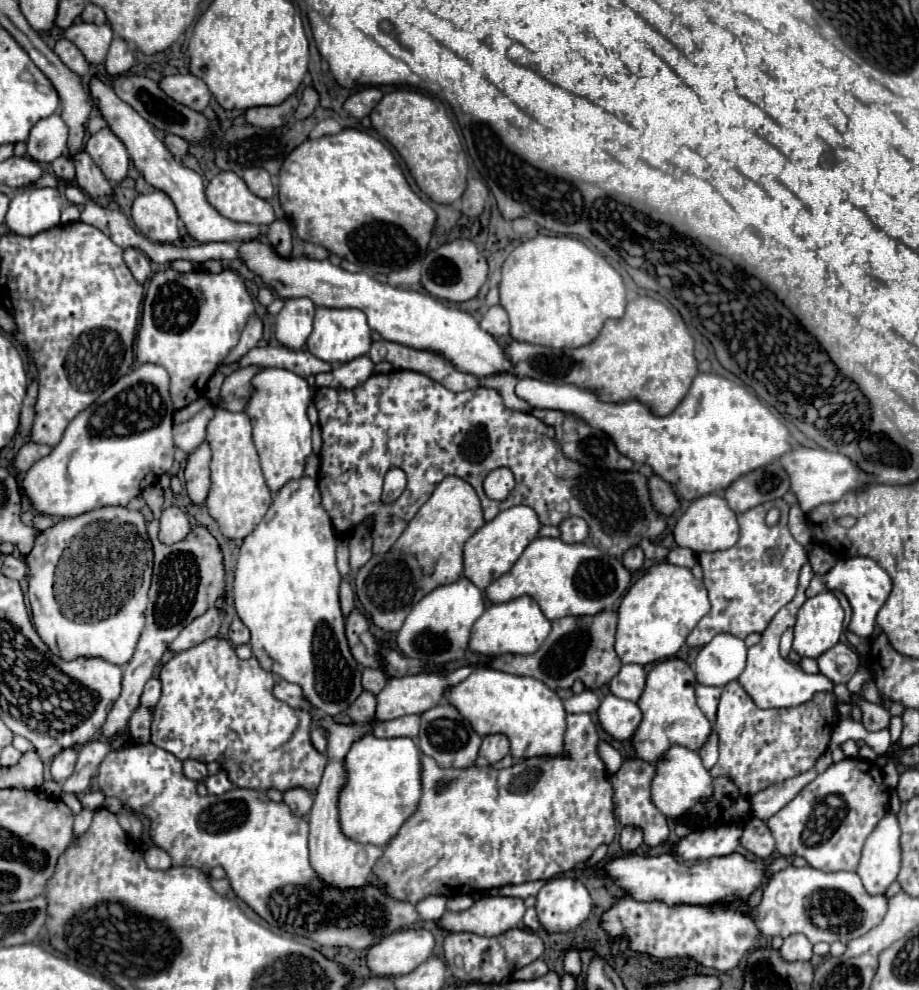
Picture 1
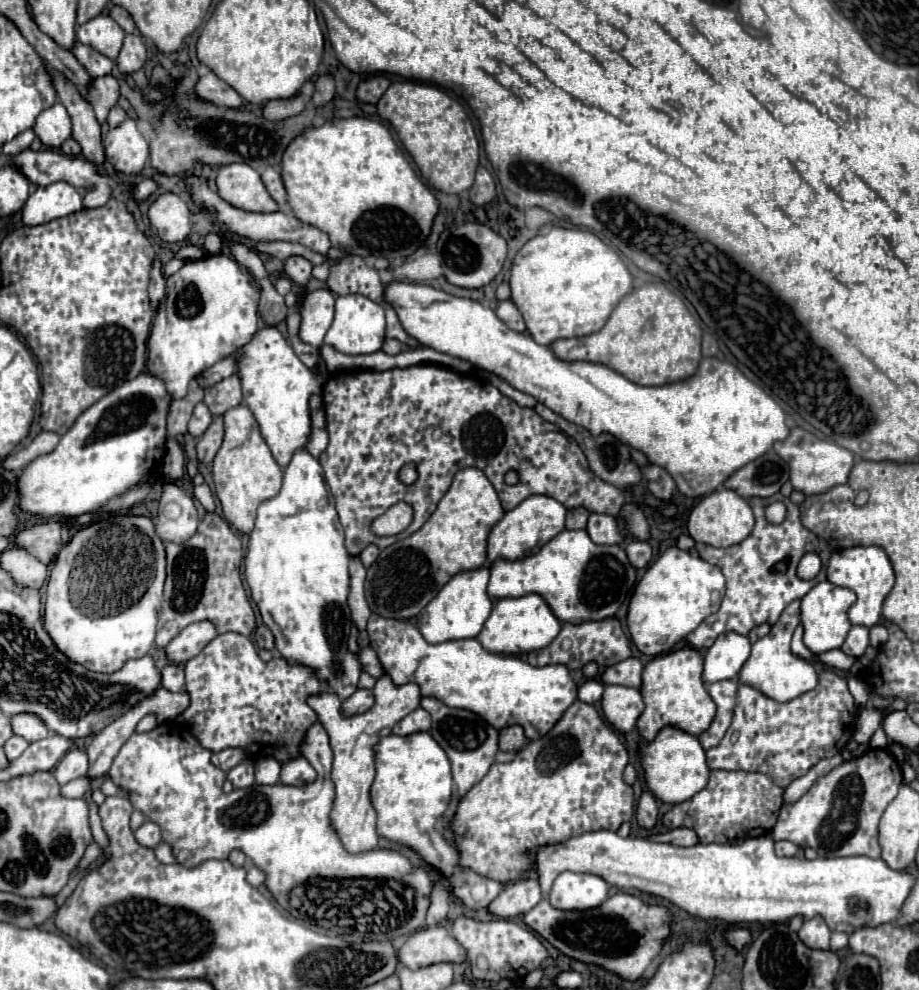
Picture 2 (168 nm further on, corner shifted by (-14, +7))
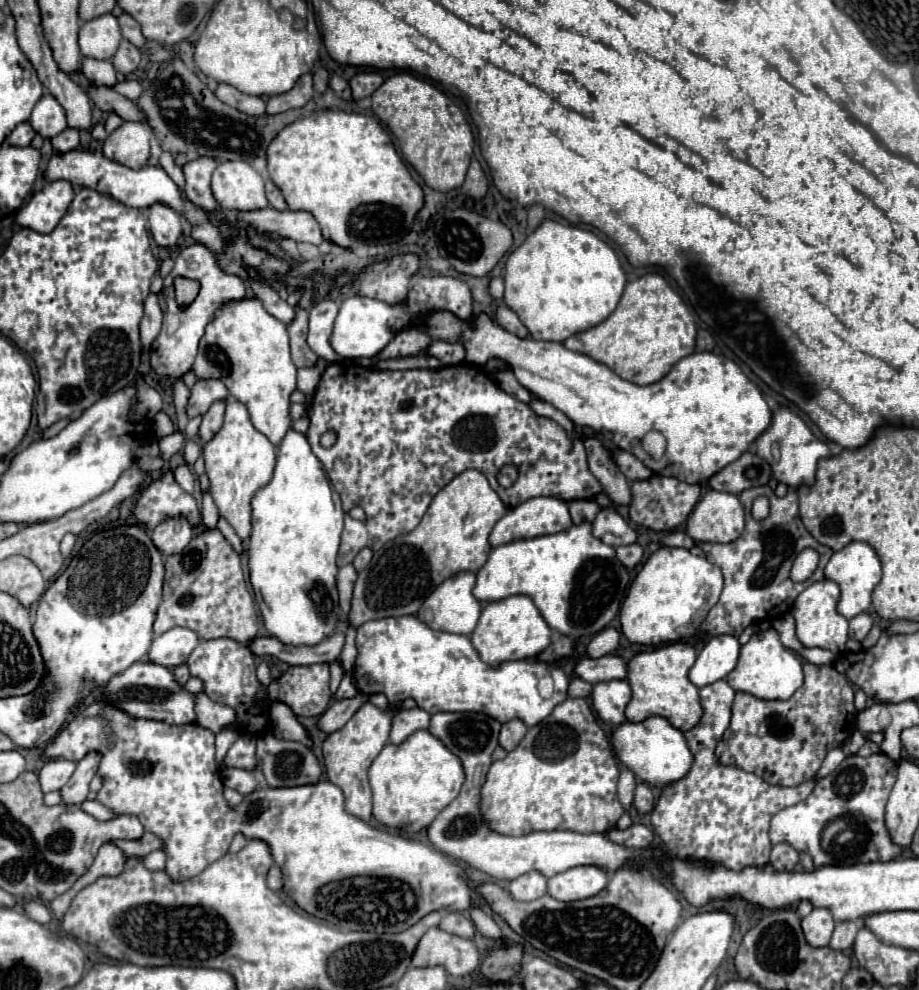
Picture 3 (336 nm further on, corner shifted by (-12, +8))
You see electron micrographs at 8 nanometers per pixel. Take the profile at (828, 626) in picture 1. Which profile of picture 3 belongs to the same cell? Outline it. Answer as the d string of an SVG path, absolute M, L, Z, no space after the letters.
M822 580L810 584L794 602L792 616L796 620L796 636L806 648L824 648L834 654L842 654L848 640L848 620L838 614L836 604L840 600L838 584L832 580Z

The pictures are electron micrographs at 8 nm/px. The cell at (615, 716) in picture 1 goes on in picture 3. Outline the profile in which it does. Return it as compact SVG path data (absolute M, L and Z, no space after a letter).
M612 680L612 682L598 682L592 688L592 706L604 722L614 726L626 722L624 710L632 698L630 686L626 680Z

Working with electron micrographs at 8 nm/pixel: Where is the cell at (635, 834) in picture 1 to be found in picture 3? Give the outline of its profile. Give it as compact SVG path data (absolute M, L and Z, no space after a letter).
M638 782L636 784L636 792L634 792L634 806L640 814L646 814L654 808L654 792L648 784Z

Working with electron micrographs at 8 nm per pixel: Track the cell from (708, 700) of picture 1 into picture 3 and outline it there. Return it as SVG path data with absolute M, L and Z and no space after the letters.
M718 680L700 688L702 718L700 722L684 732L688 748L694 756L690 772L672 784L668 784L654 810L650 814L651 826L660 836L662 846L678 860L704 862L706 868L724 866L728 870L744 870L748 866L764 868L772 844L768 840L768 826L772 816L786 808L802 802L814 790L816 780L808 780L794 788L772 786L756 774L748 774L736 766L724 766L718 762L716 744L730 724L730 708L734 690L726 680Z

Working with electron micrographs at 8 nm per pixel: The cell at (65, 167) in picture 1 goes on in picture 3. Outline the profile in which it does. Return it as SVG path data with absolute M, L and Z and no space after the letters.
M66 128L64 132L60 132L58 136L52 138L52 146L56 152L70 152L78 146L80 138L78 138L78 130L76 128Z

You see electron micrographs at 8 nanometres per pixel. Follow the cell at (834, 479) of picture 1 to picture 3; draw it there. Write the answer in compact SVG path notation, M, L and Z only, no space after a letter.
M780 406L772 412L772 426L768 428L768 434L760 434L760 438L756 438L756 454L772 466L772 476L778 482L798 488L800 484L814 482L816 464L820 458L830 456L830 448L810 432L798 414L794 414L788 406Z

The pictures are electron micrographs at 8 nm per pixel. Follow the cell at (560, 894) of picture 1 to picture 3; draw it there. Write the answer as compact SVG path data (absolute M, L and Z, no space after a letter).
M574 866L548 880L548 894L562 902L596 896L608 884L608 874L600 866Z

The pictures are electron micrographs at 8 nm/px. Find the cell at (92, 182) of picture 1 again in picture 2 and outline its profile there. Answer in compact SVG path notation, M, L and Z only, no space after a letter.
M62 75L54 77L54 89L58 93L58 101L72 117L72 137L80 143L82 157L90 159L90 163L100 167L106 155L100 141L100 125L94 117L90 103L82 97L78 87L74 87L74 83L70 83Z

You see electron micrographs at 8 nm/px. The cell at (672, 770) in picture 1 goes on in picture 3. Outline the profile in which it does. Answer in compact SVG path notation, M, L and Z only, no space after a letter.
M652 716L644 722L622 722L612 730L610 742L618 760L628 770L632 770L638 780L650 786L664 788L666 784L684 778L692 766L692 754L684 734L678 728L672 728L670 722L662 716Z

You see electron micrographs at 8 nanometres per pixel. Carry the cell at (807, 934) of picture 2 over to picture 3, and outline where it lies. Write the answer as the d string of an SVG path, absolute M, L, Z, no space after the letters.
M814 908L808 916L802 918L802 930L810 946L828 946L834 930L832 912L824 908Z

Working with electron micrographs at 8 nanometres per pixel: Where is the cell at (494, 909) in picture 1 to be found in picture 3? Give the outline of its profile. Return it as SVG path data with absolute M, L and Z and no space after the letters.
M536 870L530 874L522 874L510 882L508 890L516 900L524 900L524 902L536 900L546 894L546 876Z

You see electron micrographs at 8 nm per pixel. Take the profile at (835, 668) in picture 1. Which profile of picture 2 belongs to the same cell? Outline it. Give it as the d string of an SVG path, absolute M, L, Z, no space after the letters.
M852 627L844 645L840 647L848 657L862 657L868 647L868 629L866 627Z

